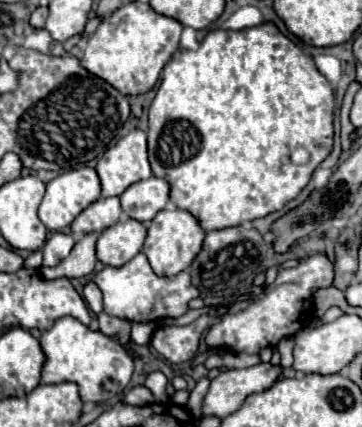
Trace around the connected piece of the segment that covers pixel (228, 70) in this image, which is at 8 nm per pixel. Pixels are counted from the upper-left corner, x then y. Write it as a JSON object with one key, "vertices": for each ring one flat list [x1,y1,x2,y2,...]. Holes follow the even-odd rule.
{"vertices":[[262,23,258,27,250,27,244,31,210,31,196,51,176,51,174,57,168,61,162,73,162,83,156,91,156,97,150,105,150,127,148,127,148,155,152,173,162,177,170,183,170,199,176,203,178,209,190,211,202,225,204,231,212,229,226,229,240,225,244,221,254,221,266,217,268,213,278,211,288,201,292,201,310,181,314,169,330,155,332,141,334,141,334,107,336,97,330,81,316,69,314,59,306,55,296,43,292,43,284,33,278,31,274,23],[296,149,308,151,306,163,294,163,292,155]]}

